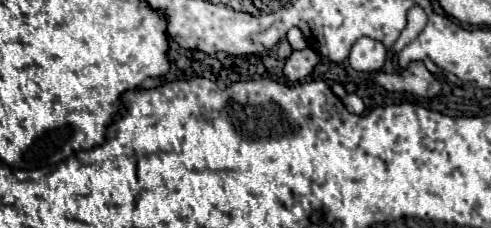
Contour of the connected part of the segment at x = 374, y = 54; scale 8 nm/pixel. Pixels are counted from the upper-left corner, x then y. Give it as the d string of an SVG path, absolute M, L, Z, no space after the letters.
M360 38L352 44L348 62L358 72L380 70L386 62L386 48L382 42L376 42L372 38Z

